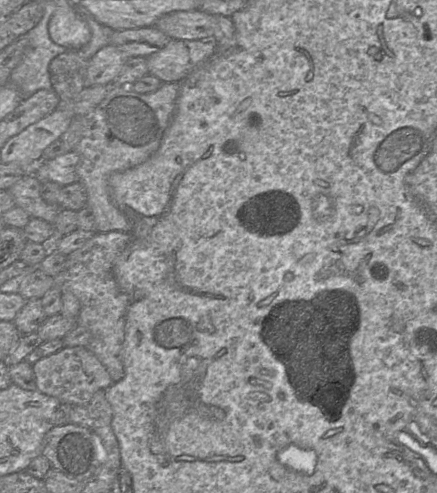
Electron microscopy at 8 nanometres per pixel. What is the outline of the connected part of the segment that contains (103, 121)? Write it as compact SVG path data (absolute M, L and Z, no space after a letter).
M162 83L154 92L141 94L128 86L115 87L100 104L84 117L84 131L75 150L80 160L76 166L78 182L86 189L89 207L95 217L97 232L131 232L129 219L113 201L108 179L114 172L138 166L148 160L160 147L176 110L180 83Z

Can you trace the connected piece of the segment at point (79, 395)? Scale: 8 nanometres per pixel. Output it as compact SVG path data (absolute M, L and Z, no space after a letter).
M74 346L39 359L32 364L37 390L60 400L61 404L87 406L95 392L113 384L106 367L87 347Z

